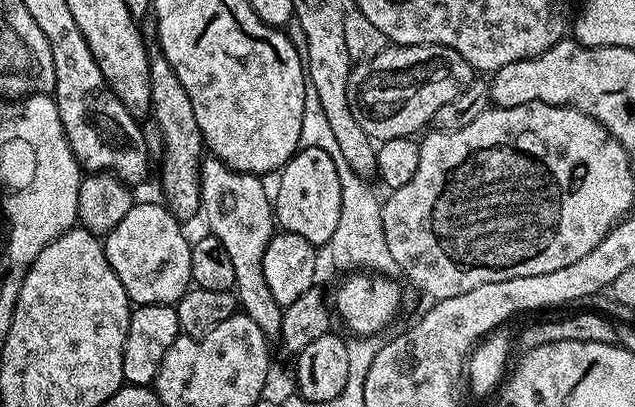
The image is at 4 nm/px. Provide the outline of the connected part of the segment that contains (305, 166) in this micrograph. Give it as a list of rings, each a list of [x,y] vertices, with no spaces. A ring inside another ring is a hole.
[[[301,147],[287,164],[279,169],[280,185],[274,188],[274,215],[277,225],[285,232],[302,234],[306,242],[328,246],[338,227],[342,209],[342,186],[338,168],[330,153],[320,148]]]

